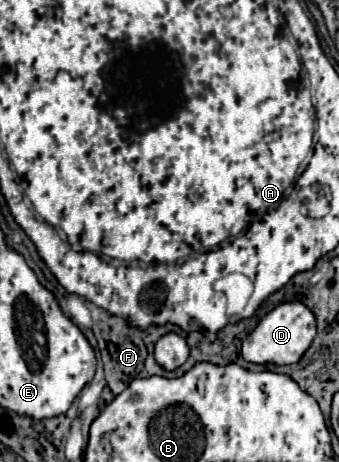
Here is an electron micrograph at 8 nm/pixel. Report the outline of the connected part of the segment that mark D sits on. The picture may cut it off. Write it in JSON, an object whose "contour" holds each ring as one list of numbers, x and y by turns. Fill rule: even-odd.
{"contour":[[298,300,282,302,274,310,270,310,258,322,258,326,244,338,242,356,244,356,244,360,254,362,254,364,268,364,268,362,294,364,310,348,314,336,316,336,316,318,314,318,312,310]]}

